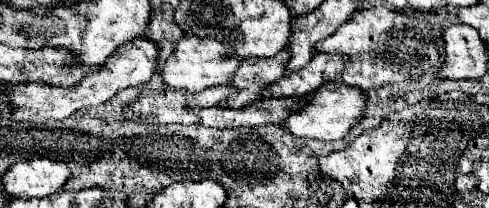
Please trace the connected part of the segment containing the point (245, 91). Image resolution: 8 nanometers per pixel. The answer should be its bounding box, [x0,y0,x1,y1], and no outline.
[226,47,290,107]

